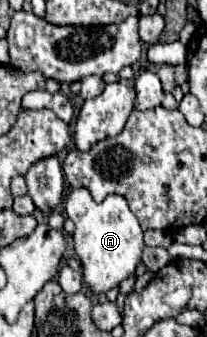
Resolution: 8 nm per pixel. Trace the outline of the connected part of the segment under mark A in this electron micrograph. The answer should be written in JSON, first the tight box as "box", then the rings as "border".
{"box":[64,189,144,293],"border":[[[74,189],[64,203],[66,215],[76,225],[74,249],[82,263],[84,283],[94,293],[106,293],[118,287],[124,279],[134,275],[136,265],[142,259],[144,239],[138,219],[128,209],[128,203],[120,195],[108,195],[102,203],[96,203],[86,189]]]}

